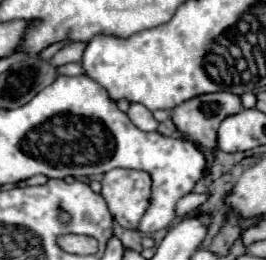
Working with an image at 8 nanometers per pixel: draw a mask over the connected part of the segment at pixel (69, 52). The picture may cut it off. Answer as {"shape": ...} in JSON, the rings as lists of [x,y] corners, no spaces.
{"shape":[[[76,41],[76,43],[68,43],[64,49],[60,49],[52,59],[50,63],[52,65],[64,65],[64,63],[78,63],[82,59],[82,53],[84,53],[84,43]]]}

